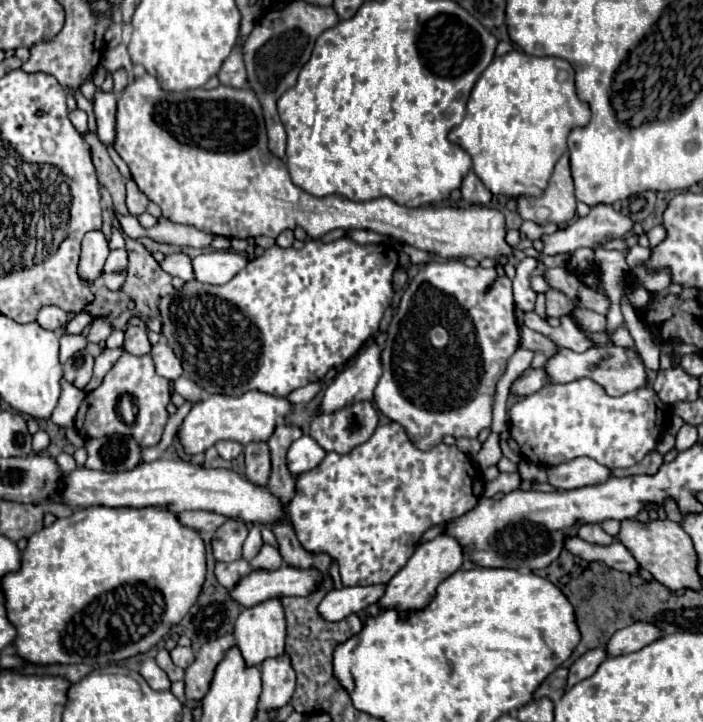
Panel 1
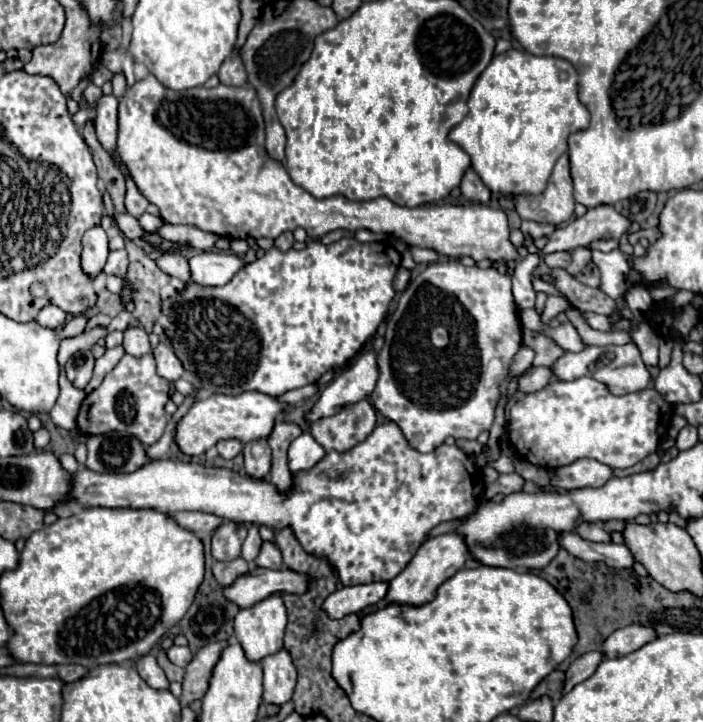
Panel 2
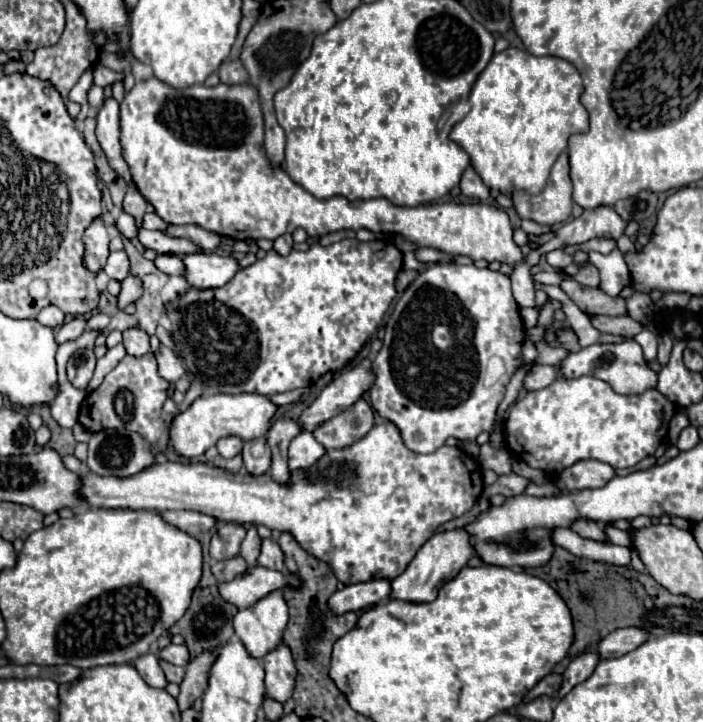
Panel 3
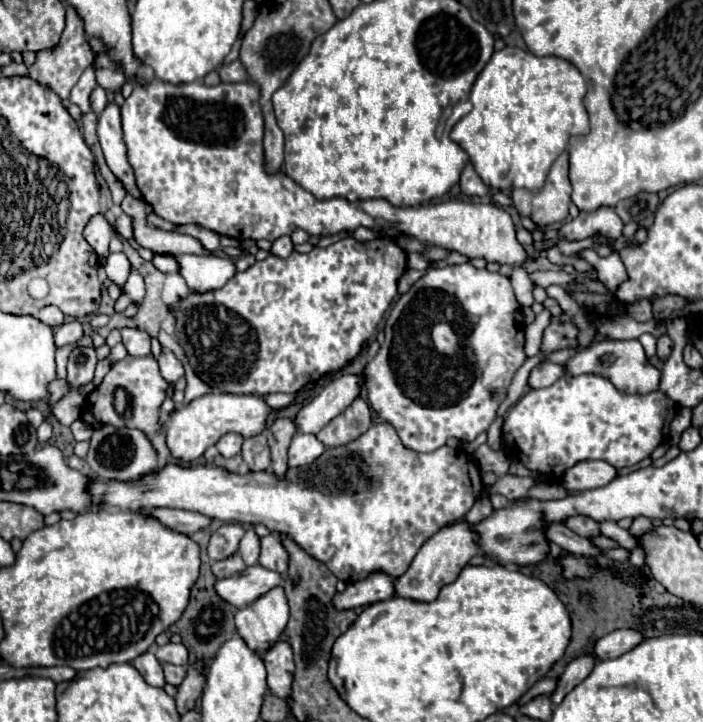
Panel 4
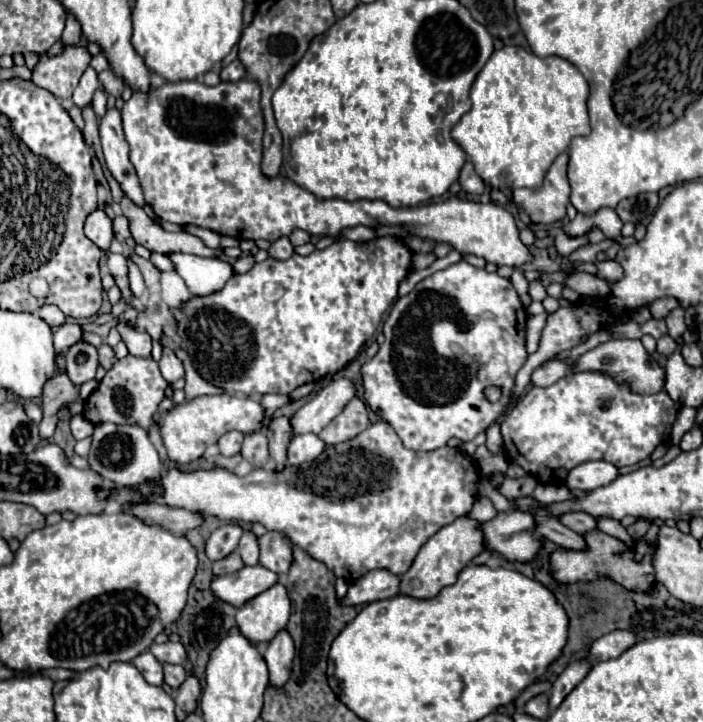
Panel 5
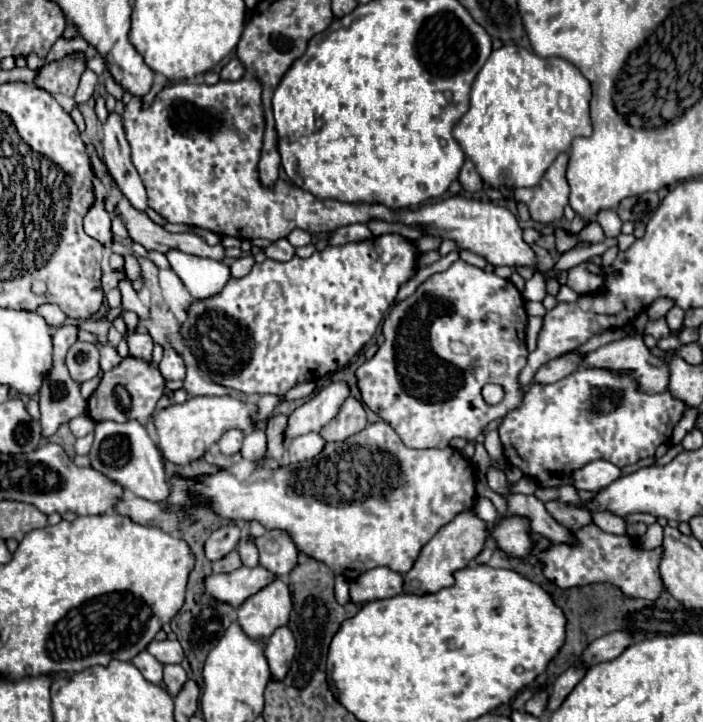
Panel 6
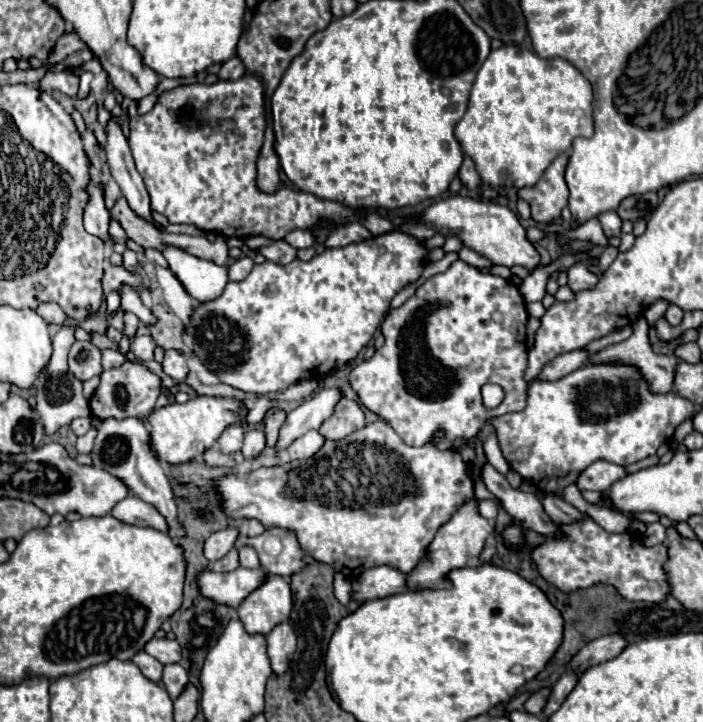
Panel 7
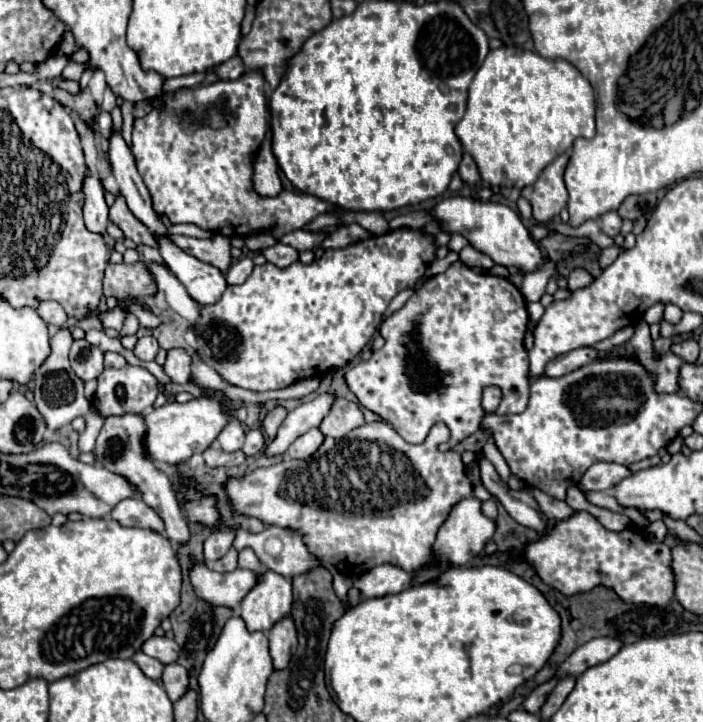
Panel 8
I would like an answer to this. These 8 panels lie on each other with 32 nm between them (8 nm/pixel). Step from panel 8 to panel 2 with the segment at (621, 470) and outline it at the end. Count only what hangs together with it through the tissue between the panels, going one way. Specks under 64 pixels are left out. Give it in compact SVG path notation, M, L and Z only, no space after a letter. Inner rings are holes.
M580 458L564 468L550 470L550 484L556 490L576 490L586 486L602 486L612 478L612 468L592 458Z

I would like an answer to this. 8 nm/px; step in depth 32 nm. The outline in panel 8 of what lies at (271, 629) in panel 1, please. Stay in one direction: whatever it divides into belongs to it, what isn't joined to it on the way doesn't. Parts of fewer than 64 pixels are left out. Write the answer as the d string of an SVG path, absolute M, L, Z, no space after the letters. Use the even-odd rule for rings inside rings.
M264 572L258 578L256 588L242 600L240 618L250 632L268 632L276 622L290 614L292 608L292 584L274 572Z

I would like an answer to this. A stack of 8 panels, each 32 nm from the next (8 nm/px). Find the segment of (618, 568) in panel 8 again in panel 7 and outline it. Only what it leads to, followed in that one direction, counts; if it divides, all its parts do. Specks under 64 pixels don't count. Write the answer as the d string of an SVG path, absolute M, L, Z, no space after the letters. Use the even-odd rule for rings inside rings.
M592 518L562 526L562 540L546 540L546 544L532 550L540 574L562 592L590 588L594 584L614 586L626 600L662 602L670 592L662 564L666 562L666 546L642 546L640 538L624 534L610 534L602 530Z

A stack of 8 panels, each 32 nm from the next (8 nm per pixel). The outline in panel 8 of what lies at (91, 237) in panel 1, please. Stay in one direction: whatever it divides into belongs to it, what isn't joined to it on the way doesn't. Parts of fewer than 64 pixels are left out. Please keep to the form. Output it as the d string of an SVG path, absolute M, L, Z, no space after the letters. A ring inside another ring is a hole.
M88 174L86 182L84 182L84 194L86 194L86 204L84 204L86 228L96 234L106 234L108 206L104 202L104 188L102 188L100 180L96 180Z

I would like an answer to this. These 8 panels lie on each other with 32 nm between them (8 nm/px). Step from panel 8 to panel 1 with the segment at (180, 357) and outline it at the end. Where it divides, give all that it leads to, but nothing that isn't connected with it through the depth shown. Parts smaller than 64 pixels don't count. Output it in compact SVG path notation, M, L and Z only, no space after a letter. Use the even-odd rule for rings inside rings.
M158 342L152 346L150 350L150 356L154 358L154 366L156 366L156 374L162 376L162 378L168 378L168 380L176 380L182 376L182 366L180 366L180 360L174 356L172 348L166 344L166 342Z

